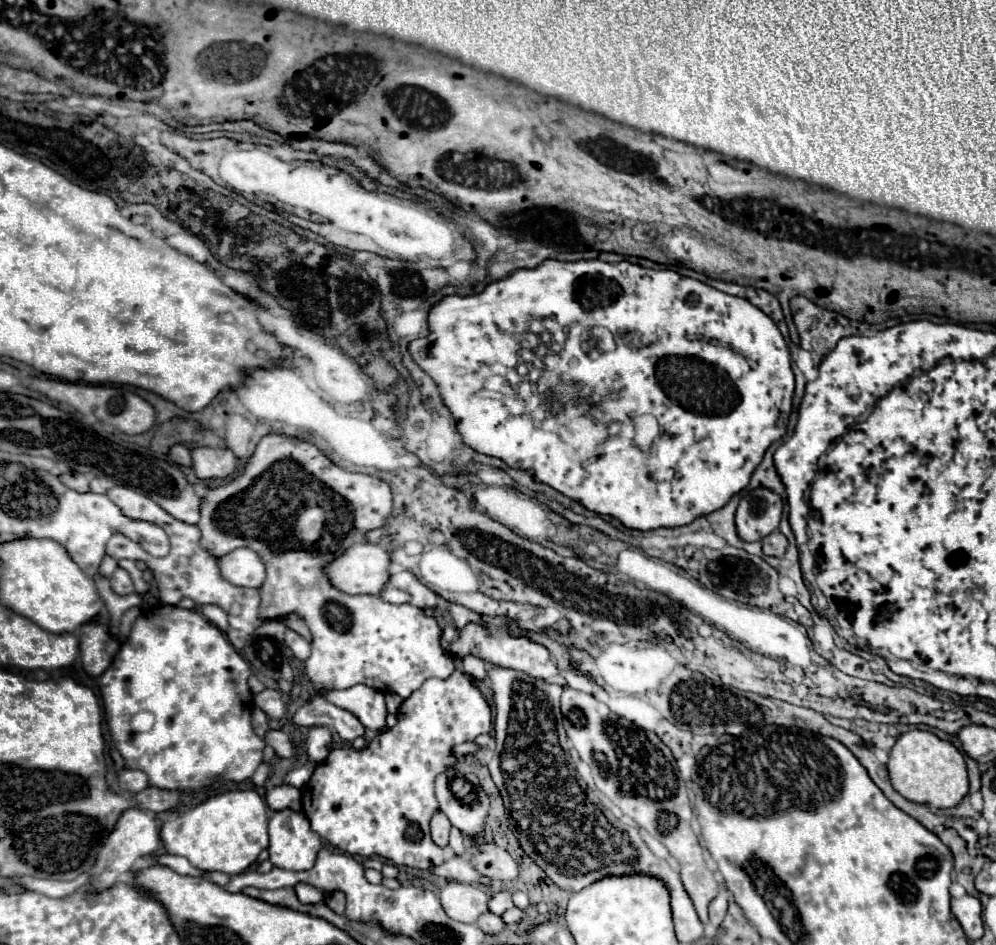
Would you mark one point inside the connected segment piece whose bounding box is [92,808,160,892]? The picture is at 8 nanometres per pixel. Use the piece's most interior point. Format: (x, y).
(136, 834)

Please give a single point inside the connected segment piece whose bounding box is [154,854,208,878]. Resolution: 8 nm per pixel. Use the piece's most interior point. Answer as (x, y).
(177, 863)

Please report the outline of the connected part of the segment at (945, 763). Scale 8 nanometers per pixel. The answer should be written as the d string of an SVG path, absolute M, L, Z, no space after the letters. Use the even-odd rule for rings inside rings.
M908 730L898 736L888 760L890 782L906 800L932 808L952 808L968 794L968 774L962 752L928 730Z

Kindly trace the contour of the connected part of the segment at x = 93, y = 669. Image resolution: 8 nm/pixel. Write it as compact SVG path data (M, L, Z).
M84 624L80 630L80 656L88 676L98 678L112 662L120 644L110 638L108 626Z

